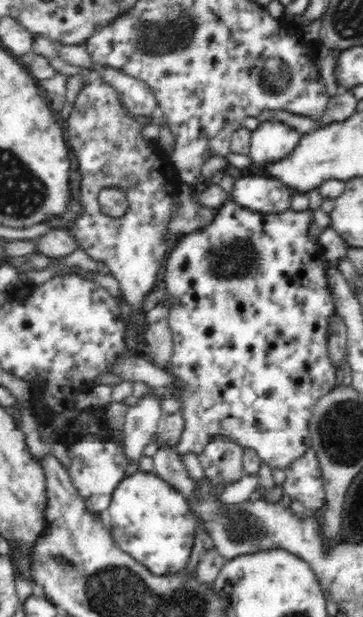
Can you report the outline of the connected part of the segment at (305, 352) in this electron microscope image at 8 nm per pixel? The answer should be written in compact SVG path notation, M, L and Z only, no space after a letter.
M231 200L218 209L218 216L214 218L213 224L208 226L208 229L180 236L180 240L169 252L168 260L161 273L165 296L171 300L171 309L167 316L173 340L169 370L179 376L188 387L184 396L180 396L179 399L181 402L179 410L184 415L184 430L174 449L180 456L186 453L202 454L210 436L218 435L235 442L243 449L253 450L271 470L286 471L290 468L290 464L294 464L294 460L298 460L306 449L311 447L309 424L314 414L314 406L322 395L328 394L336 386L336 370L328 358L326 334L327 318L335 312L335 304L325 275L324 253L319 242L309 234L309 227L313 222L308 209L294 211L290 208L266 213L242 208Z

